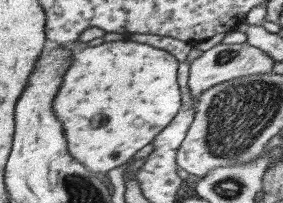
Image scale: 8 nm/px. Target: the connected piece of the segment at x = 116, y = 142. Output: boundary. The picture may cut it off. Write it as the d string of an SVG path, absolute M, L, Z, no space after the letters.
M117 40L77 52L71 66L62 74L61 86L57 88L51 104L55 118L61 122L69 156L83 164L89 172L104 173L125 163L139 148L149 144L180 109L175 70L177 60L171 54L137 42Z

